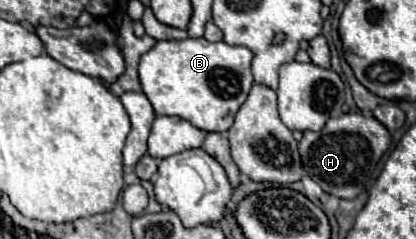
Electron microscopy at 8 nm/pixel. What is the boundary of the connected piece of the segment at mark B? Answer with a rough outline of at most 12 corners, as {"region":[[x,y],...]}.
{"region":[[157,41],[139,79],[157,115],[225,133],[255,83],[247,47]]}

